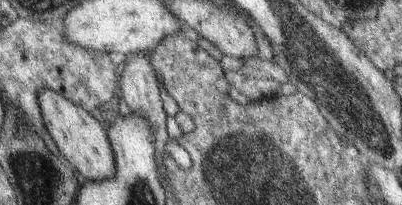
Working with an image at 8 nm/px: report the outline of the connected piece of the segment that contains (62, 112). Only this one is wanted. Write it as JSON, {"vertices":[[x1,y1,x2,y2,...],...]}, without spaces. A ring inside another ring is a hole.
{"vertices":[[47,89,43,90,43,92,39,92,39,94,37,94,37,102,41,110,45,131,55,143,60,157,73,170,78,170,89,181,110,179,113,175,115,175,115,160,109,138,105,138,103,128,95,122,95,118,93,118,93,116,89,116,89,114,83,110,83,107,80,106,75,106,75,110,73,110,73,103,69,102,69,99,65,96,61,96,61,94,59,95,59,100,57,100,57,94,55,94,53,89]]}

